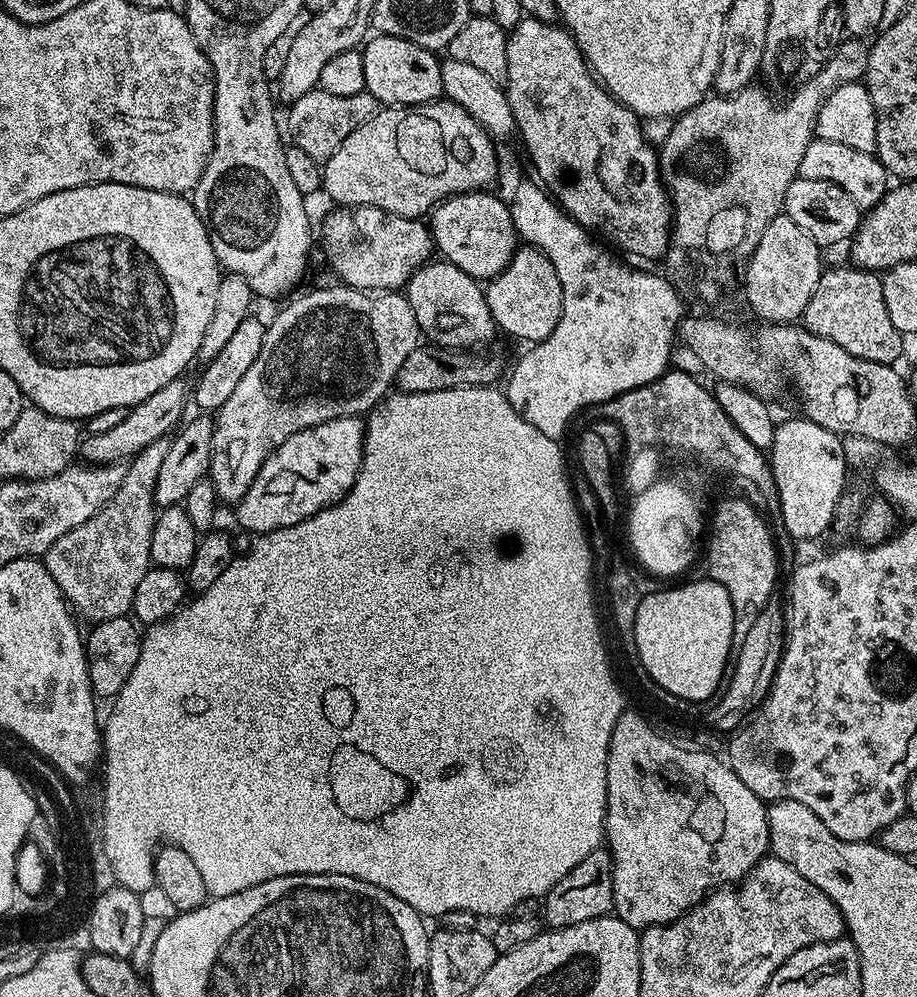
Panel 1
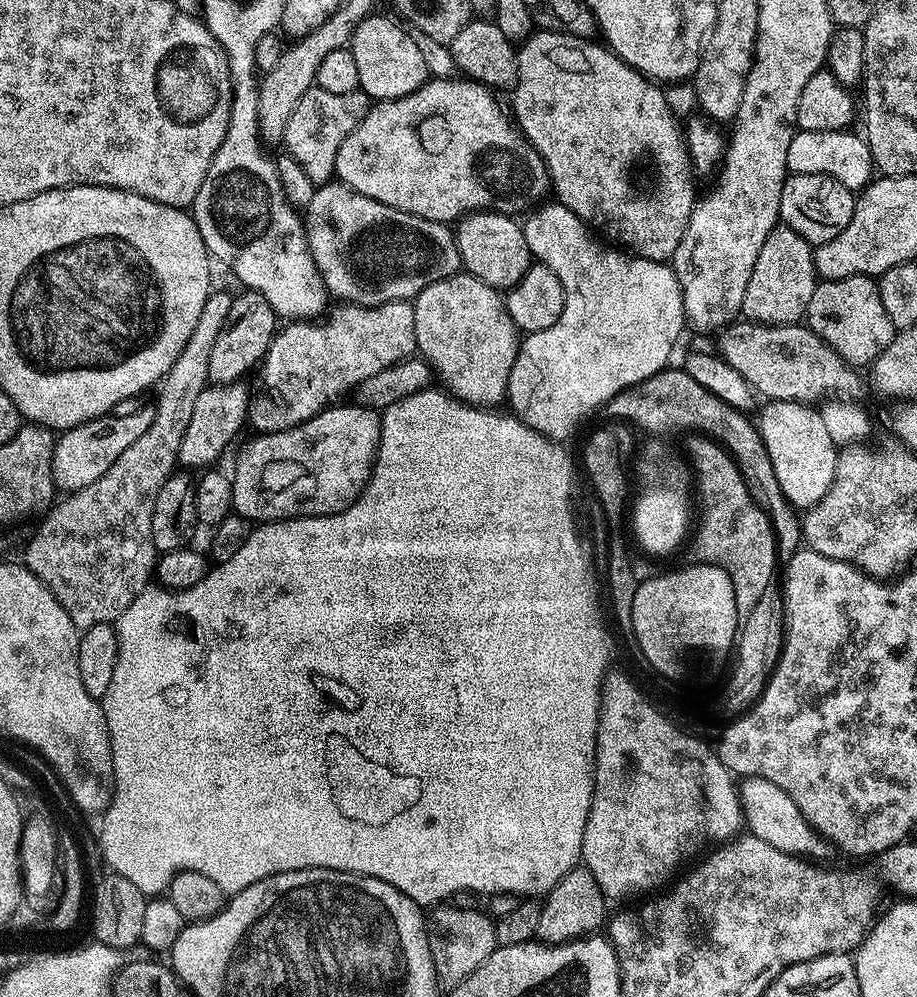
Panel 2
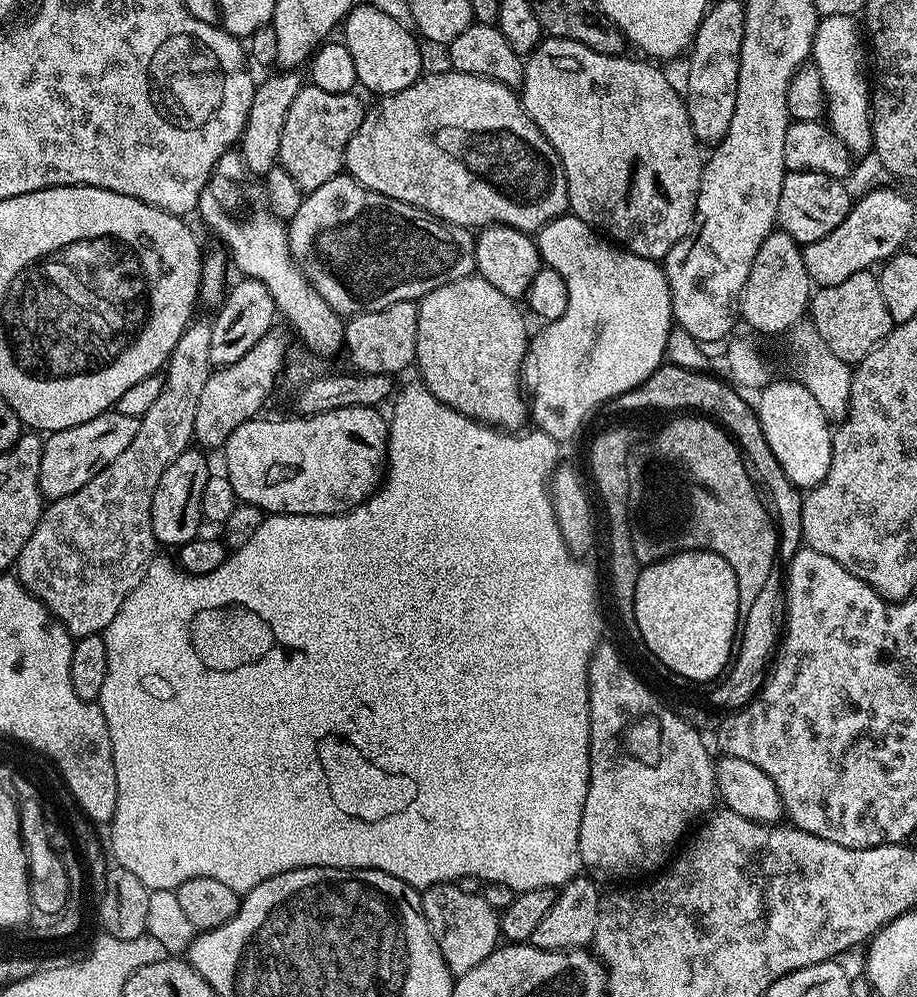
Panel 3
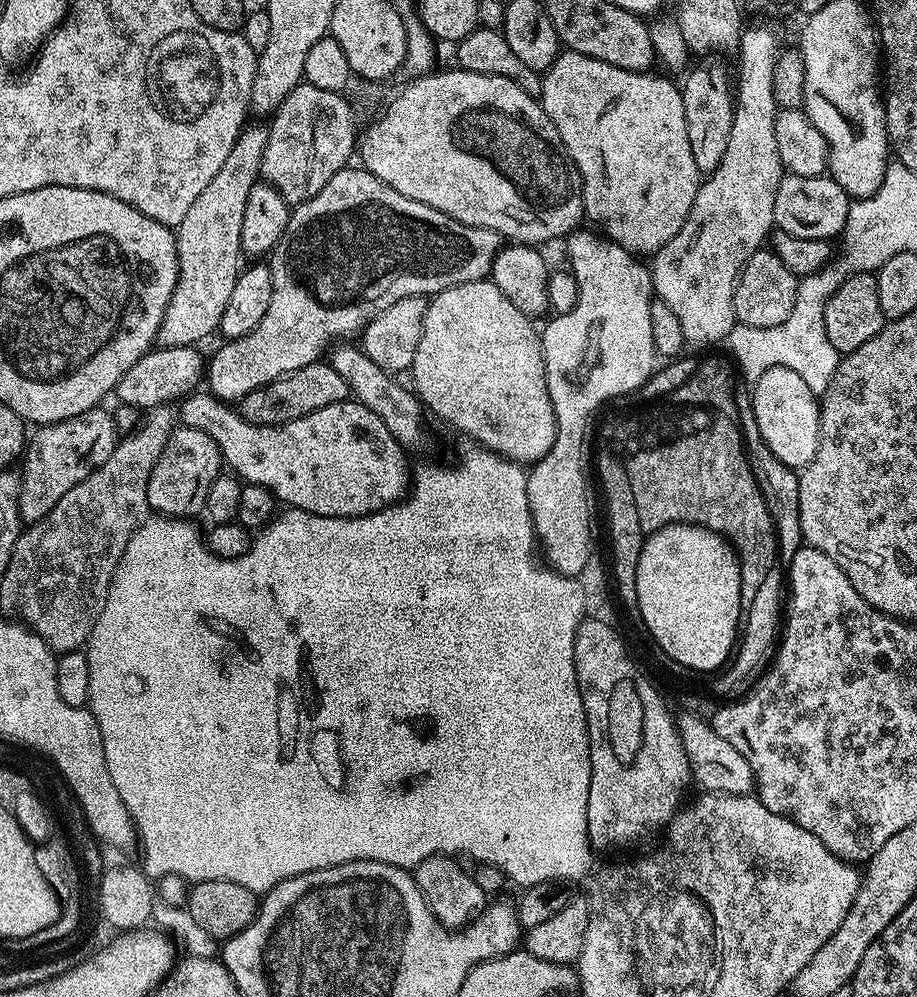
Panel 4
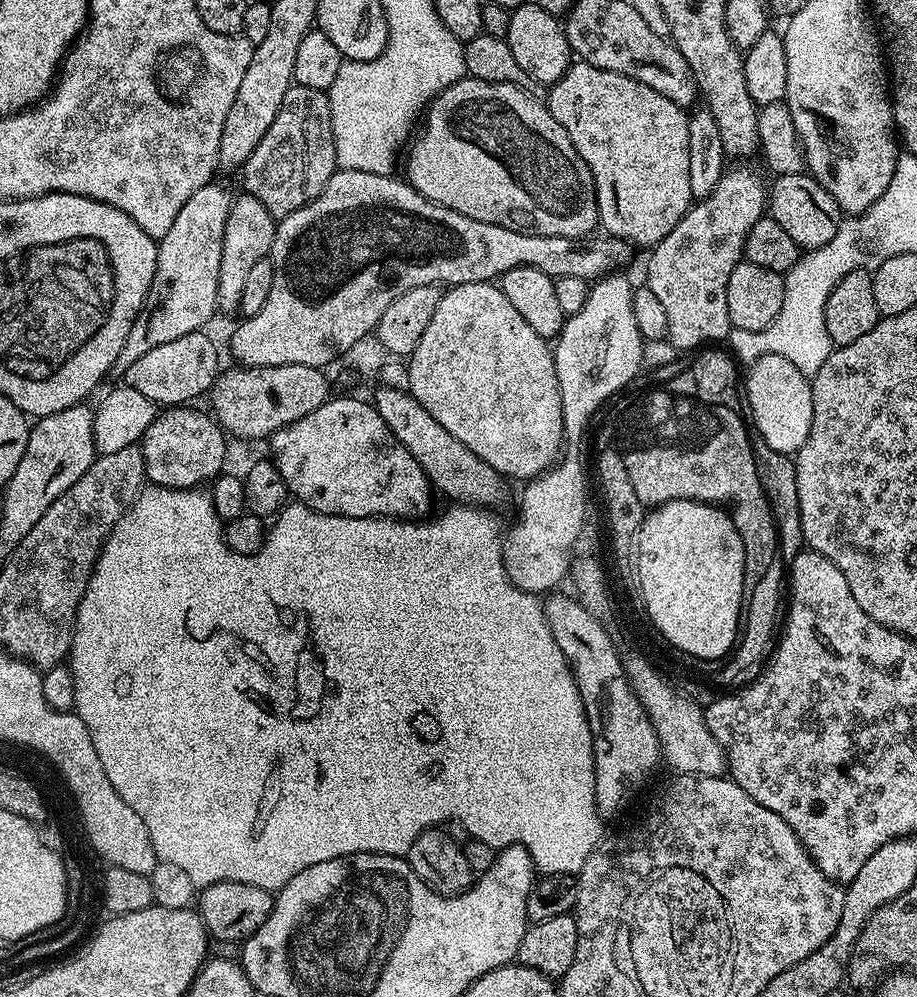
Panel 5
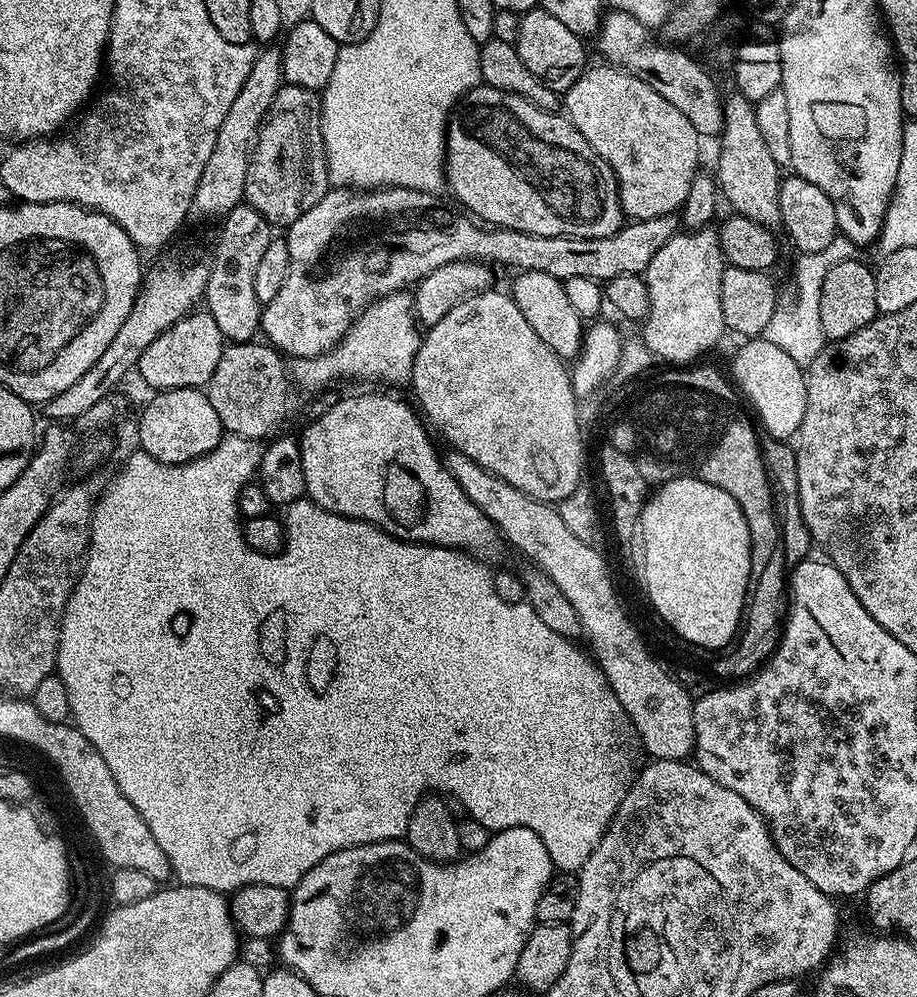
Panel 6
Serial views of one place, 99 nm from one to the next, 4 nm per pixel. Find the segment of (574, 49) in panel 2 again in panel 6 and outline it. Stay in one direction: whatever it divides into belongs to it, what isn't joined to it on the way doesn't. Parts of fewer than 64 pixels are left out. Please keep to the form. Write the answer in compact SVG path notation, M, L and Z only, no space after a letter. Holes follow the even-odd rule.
M585 67L578 82L574 82L574 86L563 93L563 115L568 117L578 134L582 134L582 138L586 138L586 142L590 142L590 146L612 167L612 172L616 175L616 185L620 187L620 205L629 221L639 222L673 215L678 208L676 184L683 185L686 178L691 177L694 172L694 168L688 164L676 164L676 156L698 155L702 137L695 132L689 119L677 107L666 102L646 81L618 67L603 67Z

